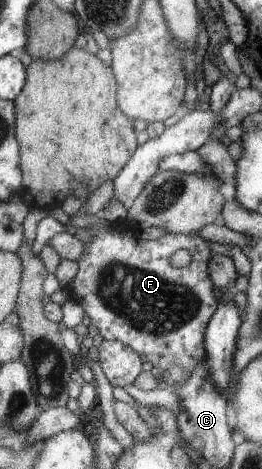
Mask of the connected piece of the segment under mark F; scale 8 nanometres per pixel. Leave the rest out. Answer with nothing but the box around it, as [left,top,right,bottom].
[67,224,217,389]

